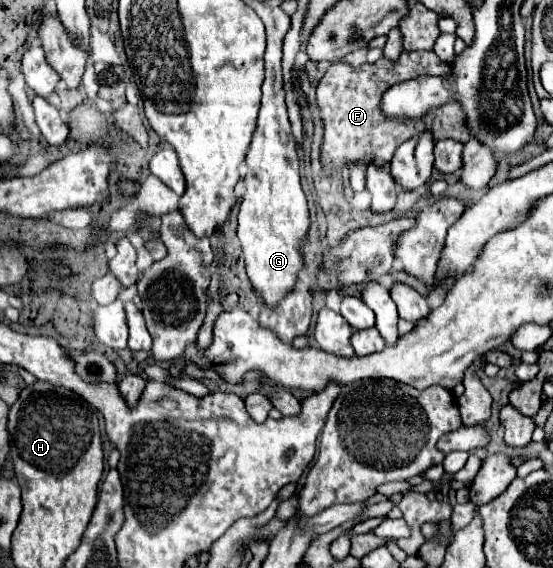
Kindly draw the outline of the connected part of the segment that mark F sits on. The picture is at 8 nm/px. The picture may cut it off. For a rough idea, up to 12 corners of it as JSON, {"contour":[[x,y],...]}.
{"contour":[[402,51],[352,67],[334,63],[316,87],[324,171],[390,163],[420,133],[466,143],[460,105],[390,121],[380,97],[450,65]]}

